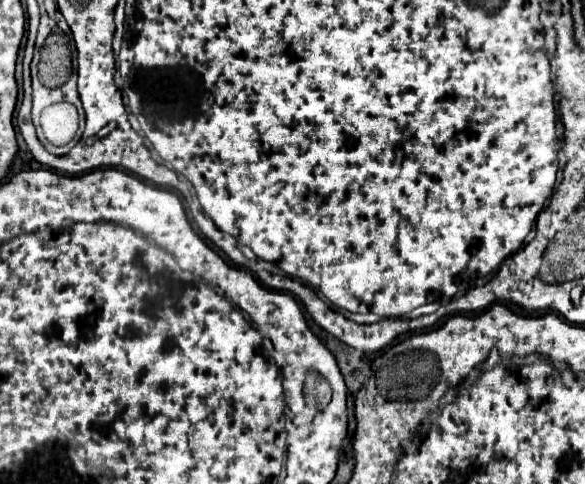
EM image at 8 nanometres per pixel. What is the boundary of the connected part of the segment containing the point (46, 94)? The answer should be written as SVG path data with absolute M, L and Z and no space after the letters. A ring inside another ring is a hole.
M33 76L33 104L41 104L39 108L43 110L53 102L63 100L65 96L61 92L61 86L63 84L59 84L59 88L43 88L43 84L39 84L39 76Z

